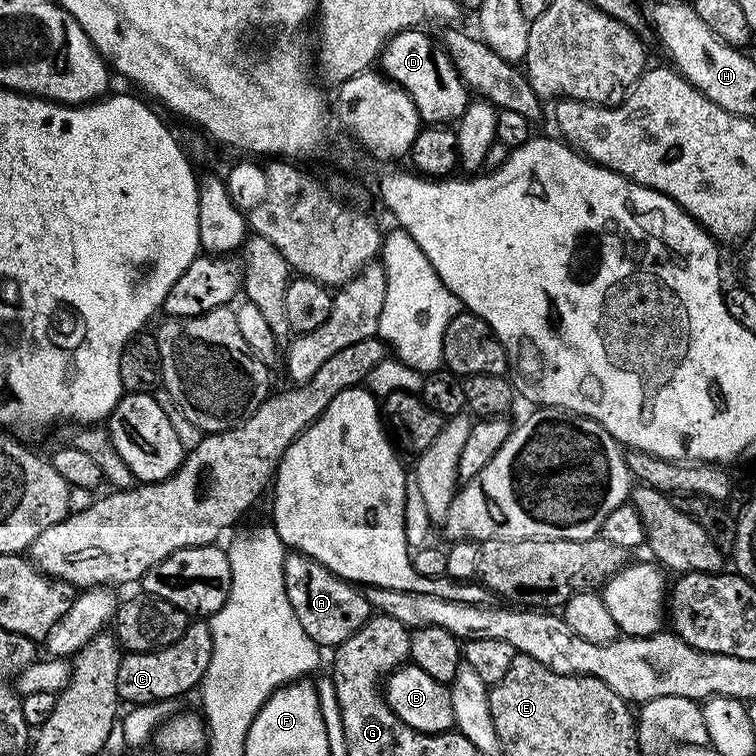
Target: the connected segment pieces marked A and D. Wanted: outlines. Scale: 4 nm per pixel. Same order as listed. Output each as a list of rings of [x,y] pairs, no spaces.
[[[299,554],[284,557],[284,578],[286,580],[286,598],[294,606],[302,630],[310,634],[312,641],[324,650],[335,650],[339,644],[346,642],[350,634],[358,634],[362,626],[374,614],[370,601],[357,585],[335,576],[330,569],[316,560]]]
[[[408,28],[397,36],[391,36],[378,57],[378,68],[399,88],[406,90],[406,94],[410,94],[425,125],[448,126],[459,121],[461,114],[468,109],[470,93],[448,53],[433,37],[432,41],[420,31],[424,30]]]

